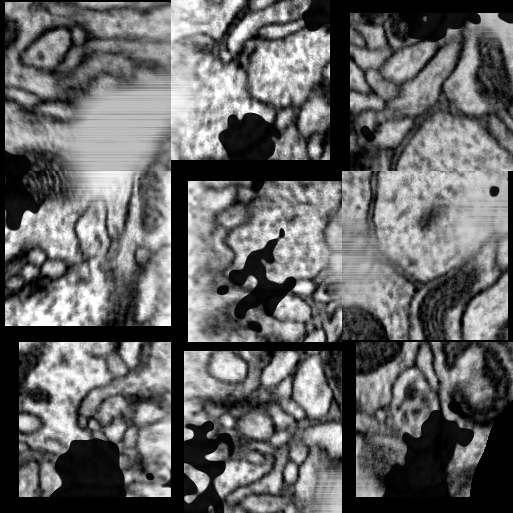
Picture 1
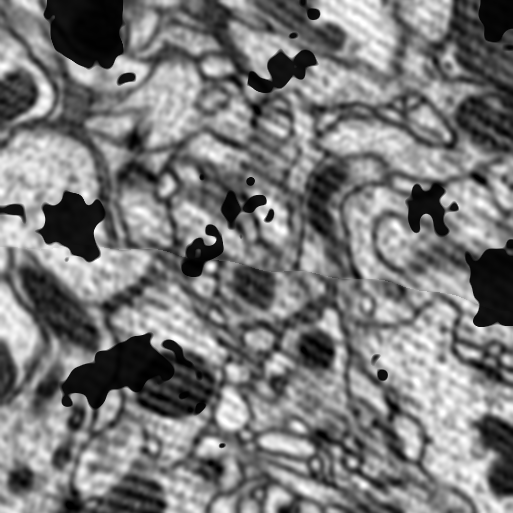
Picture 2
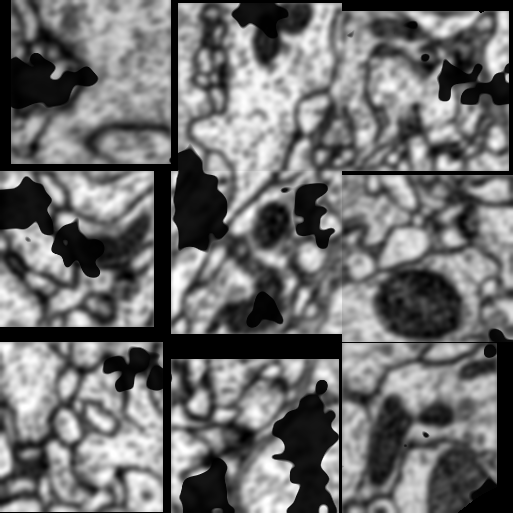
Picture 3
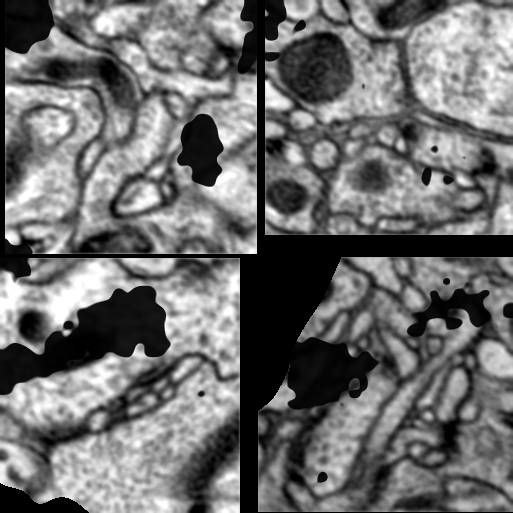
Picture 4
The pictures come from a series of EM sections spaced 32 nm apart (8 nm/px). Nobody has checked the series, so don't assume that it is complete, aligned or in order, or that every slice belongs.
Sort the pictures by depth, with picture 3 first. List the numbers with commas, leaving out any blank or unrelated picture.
3, 2, 4, 1

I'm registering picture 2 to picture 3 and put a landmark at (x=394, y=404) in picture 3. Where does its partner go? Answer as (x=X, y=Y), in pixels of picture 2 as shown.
(x=86, y=336)

